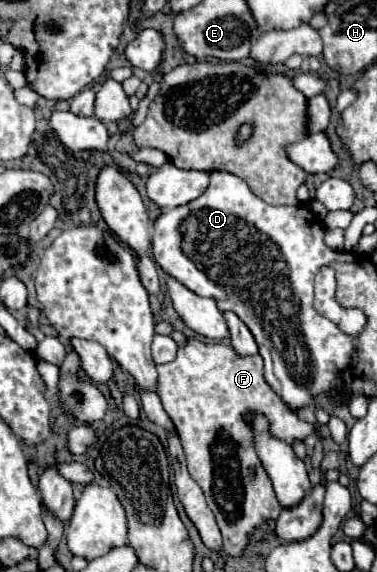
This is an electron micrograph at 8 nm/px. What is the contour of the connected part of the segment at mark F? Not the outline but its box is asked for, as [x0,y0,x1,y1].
[156,338,314,556]

